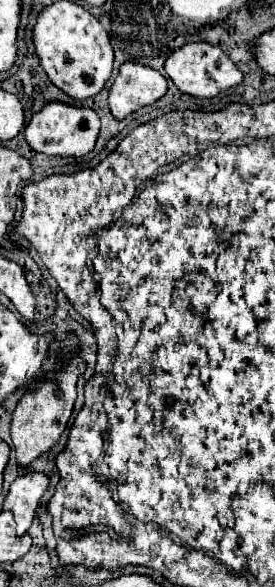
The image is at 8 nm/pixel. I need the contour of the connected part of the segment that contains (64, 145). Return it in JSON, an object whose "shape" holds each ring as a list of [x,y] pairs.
{"shape":[[[60,101],[46,103],[38,113],[32,115],[30,123],[26,125],[24,137],[28,145],[44,155],[72,155],[82,157],[94,149],[96,137],[100,131],[100,117],[90,107],[74,107]]]}

